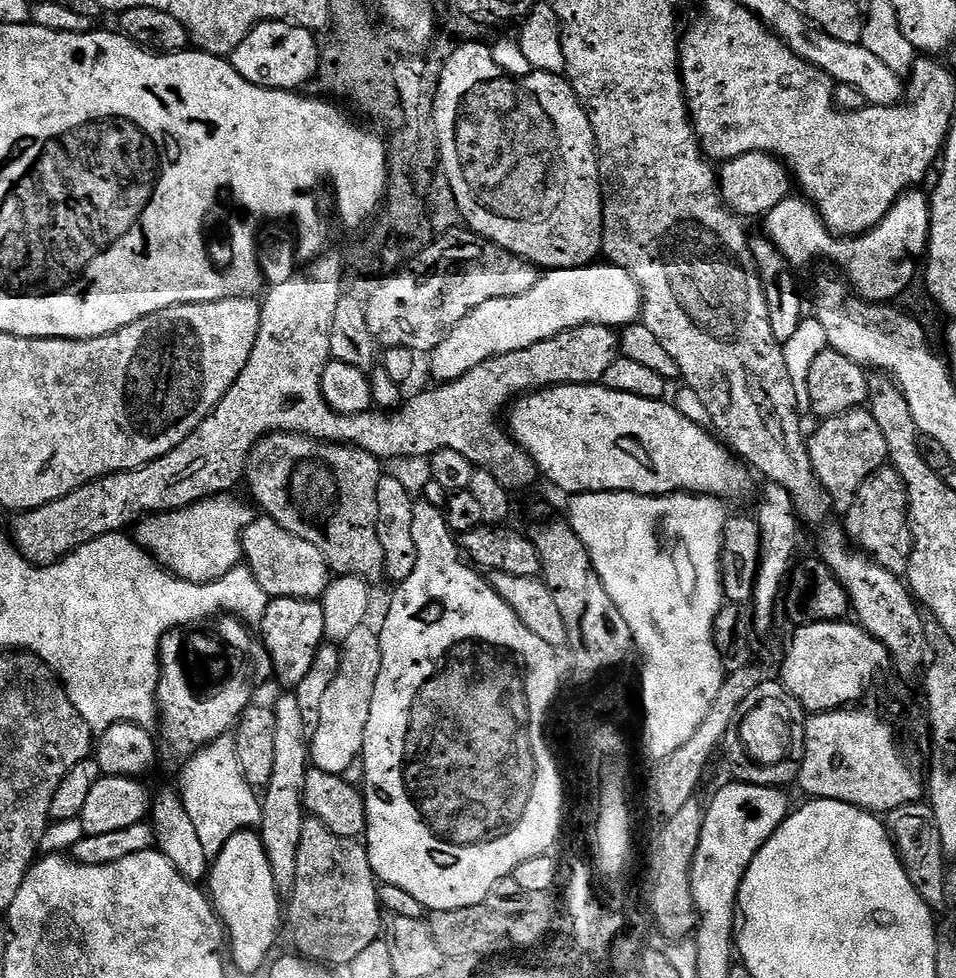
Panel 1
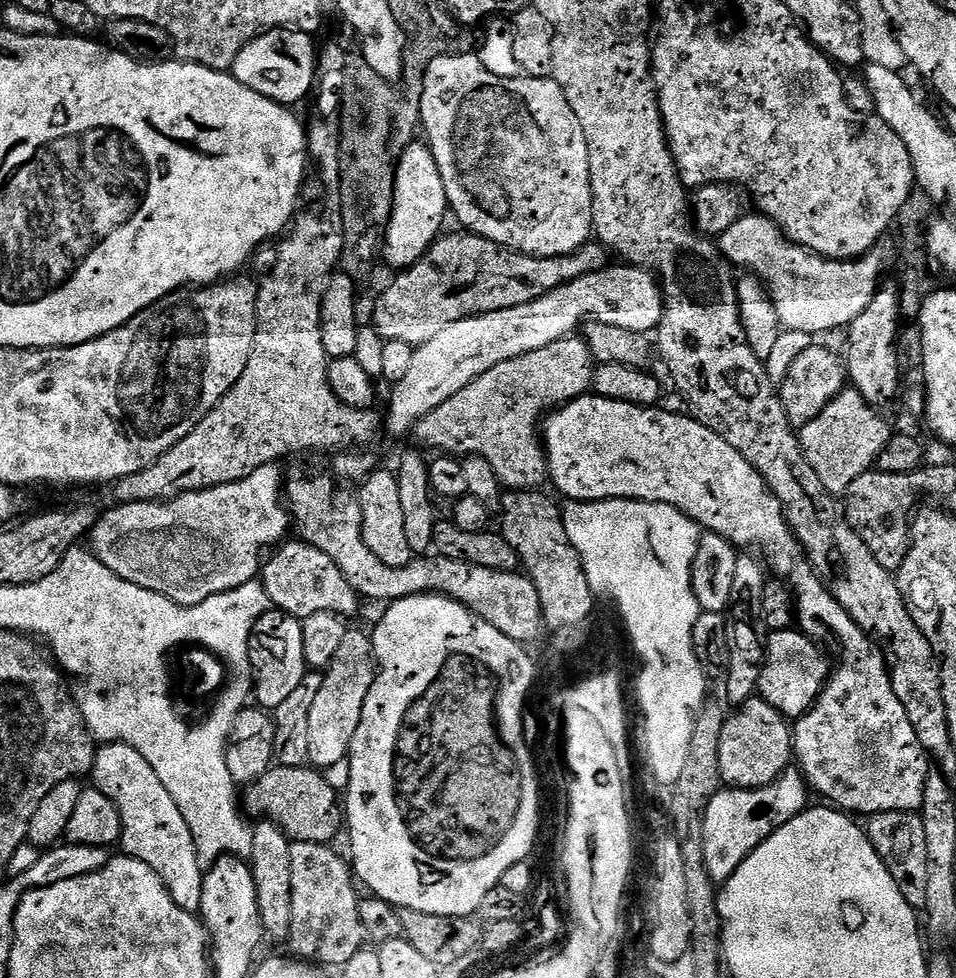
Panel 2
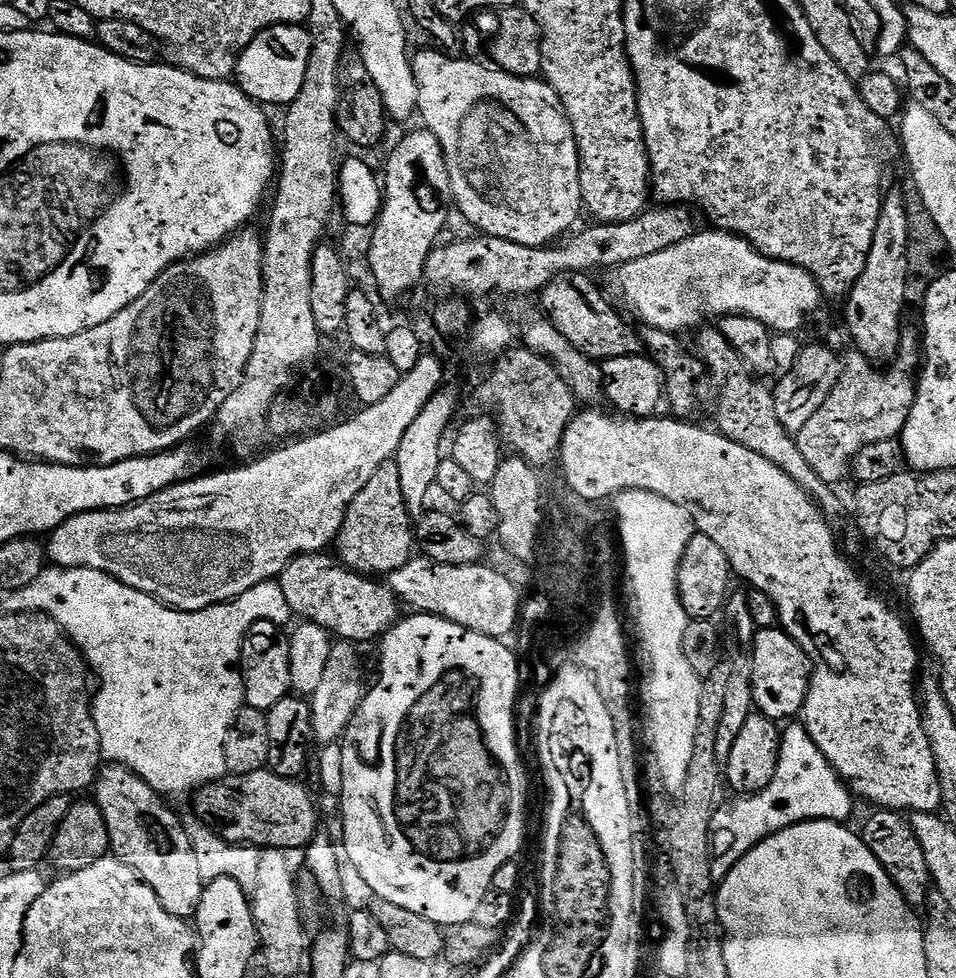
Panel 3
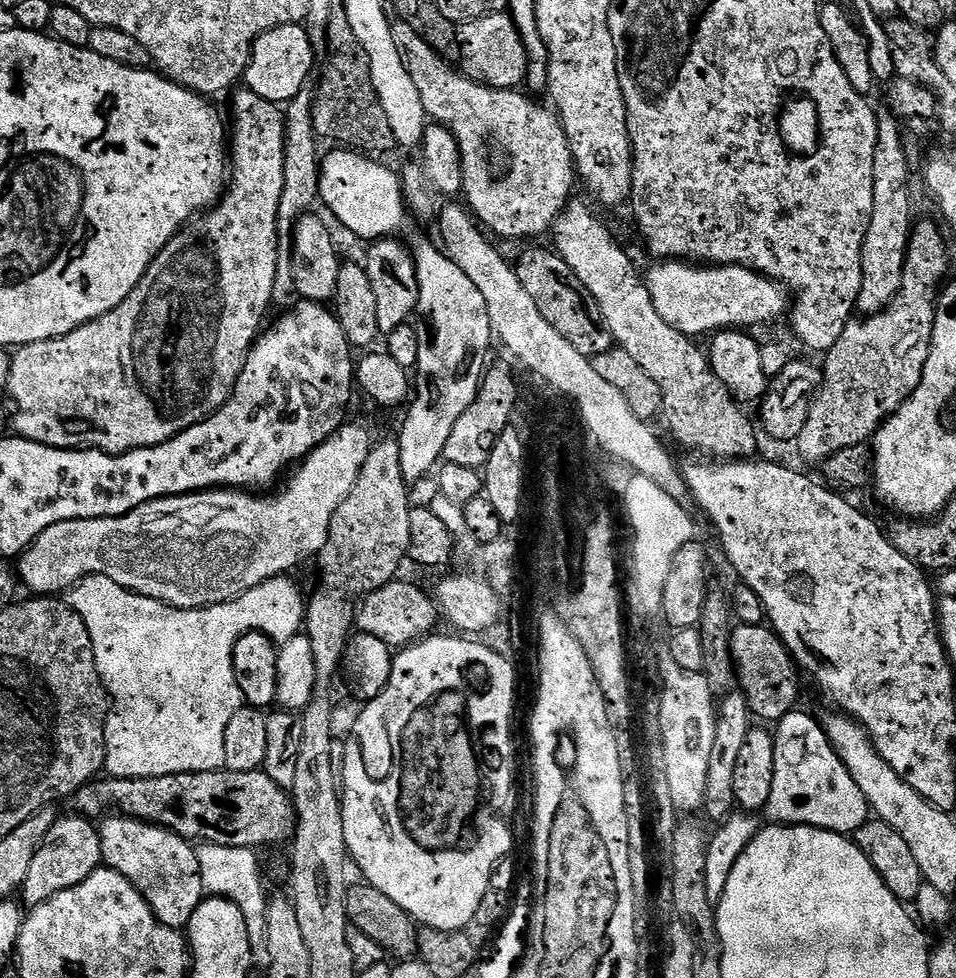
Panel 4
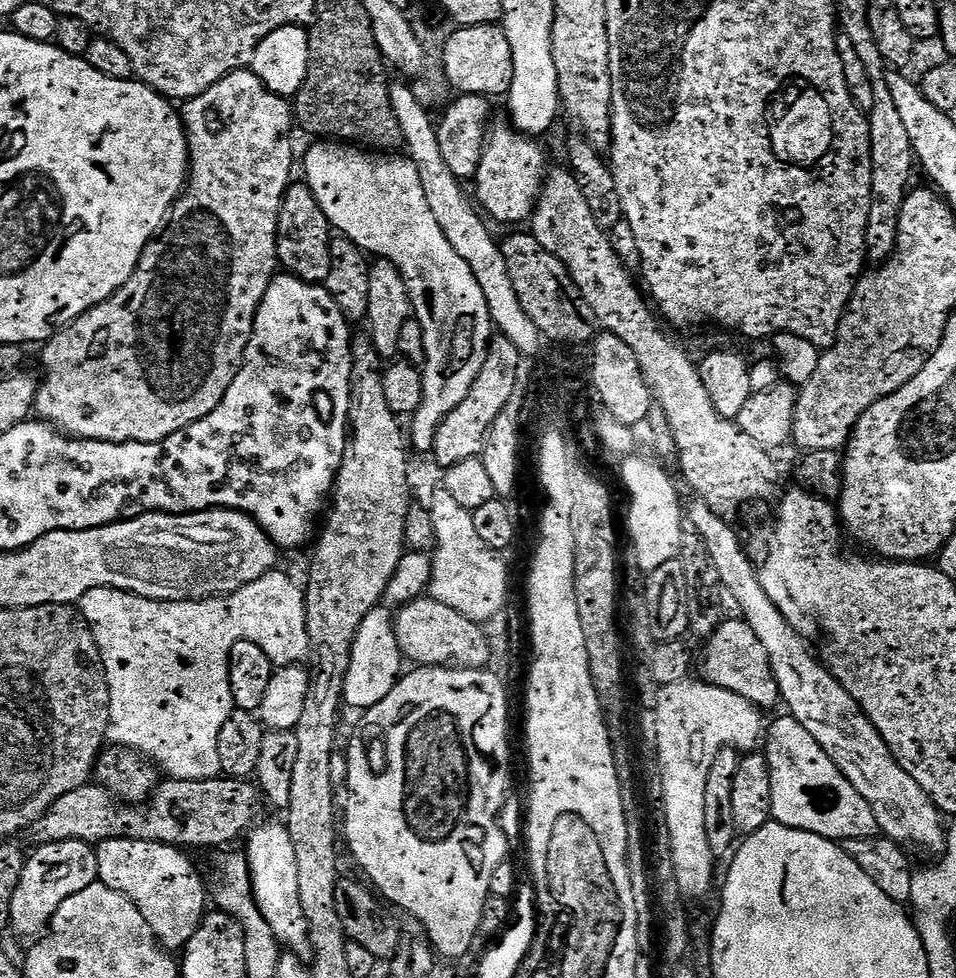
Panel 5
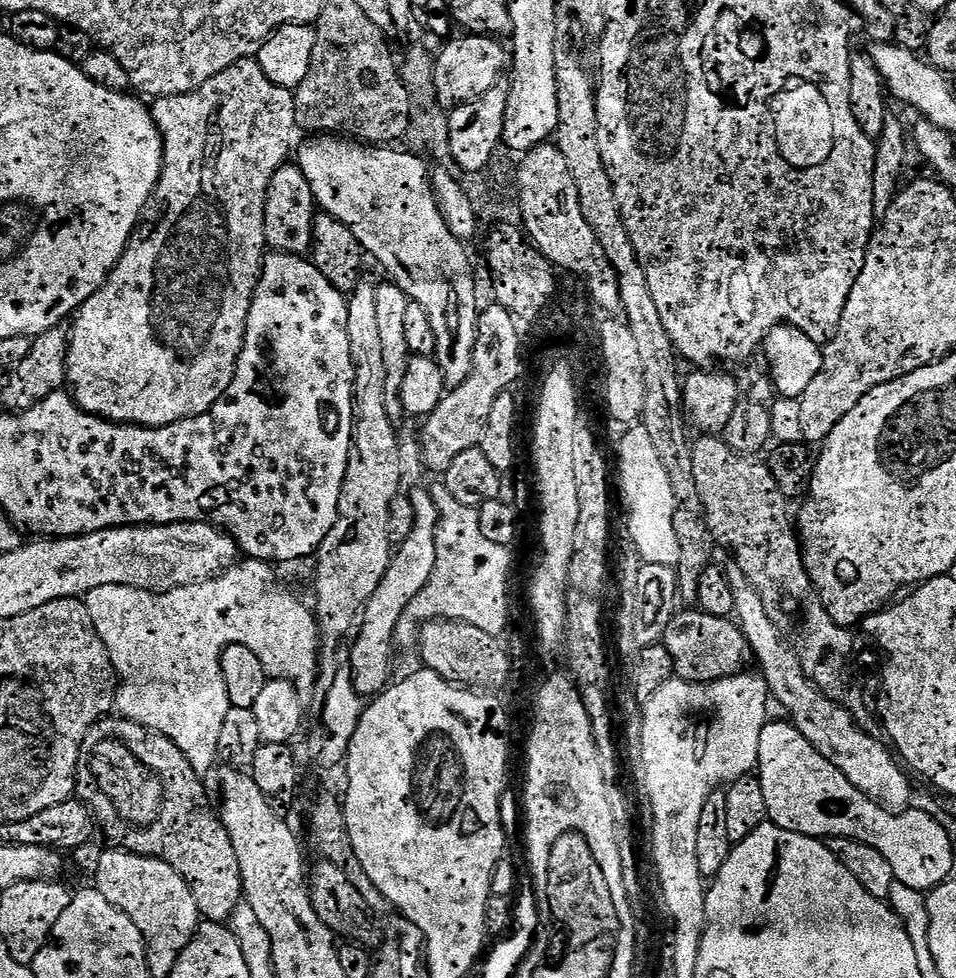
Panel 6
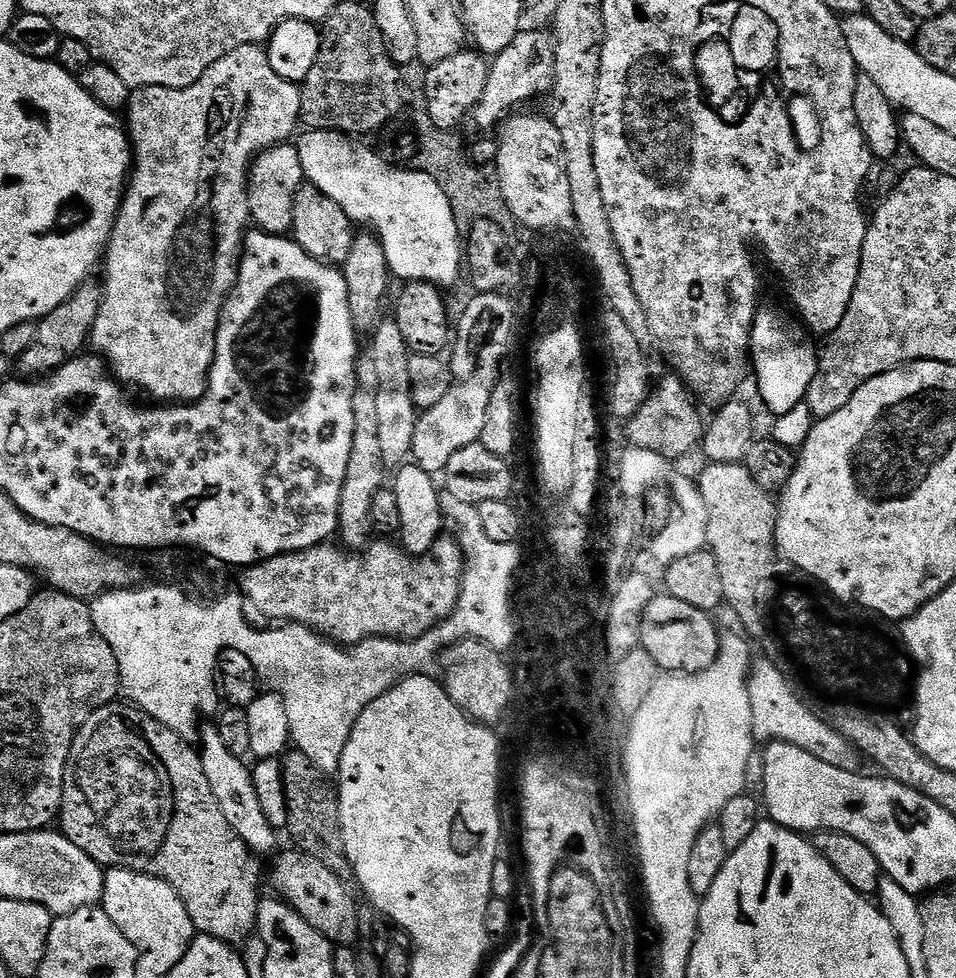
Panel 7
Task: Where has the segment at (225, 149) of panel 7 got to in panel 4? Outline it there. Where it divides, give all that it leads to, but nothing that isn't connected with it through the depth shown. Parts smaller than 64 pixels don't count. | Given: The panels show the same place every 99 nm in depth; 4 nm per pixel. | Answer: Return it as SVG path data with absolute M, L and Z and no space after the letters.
M247 90L240 91L235 93L237 96L232 100L230 179L220 199L203 214L189 220L174 238L170 238L170 242L166 242L166 246L150 262L146 274L142 274L138 286L130 290L128 297L117 308L102 314L89 324L78 326L70 334L53 340L21 344L12 352L10 382L6 392L7 395L12 395L12 400L16 403L16 413L11 413L10 416L10 428L15 435L24 440L33 440L55 448L92 448L96 452L113 454L133 452L136 448L152 448L155 444L161 444L174 438L178 433L185 432L190 426L199 424L201 420L211 416L232 396L238 378L252 352L252 345L256 343L257 336L265 327L264 315L267 314L268 307L276 296L276 267L280 249L277 218L284 185L284 121L286 119L285 113L266 98L258 98L258 94Z

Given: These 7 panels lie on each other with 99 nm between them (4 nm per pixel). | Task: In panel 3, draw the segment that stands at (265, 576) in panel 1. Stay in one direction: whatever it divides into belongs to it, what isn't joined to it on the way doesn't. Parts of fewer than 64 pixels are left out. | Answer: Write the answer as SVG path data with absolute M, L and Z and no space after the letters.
M327 551L311 552L305 556L294 558L285 566L278 577L282 586L282 594L286 594L286 602L290 602L290 610L301 621L322 626L326 631L332 633L333 637L341 641L351 641L357 646L363 646L367 640L379 641L384 633L396 625L401 619L398 601L395 594L388 589L387 583L376 578L369 578L358 572L351 572L345 568L335 555Z

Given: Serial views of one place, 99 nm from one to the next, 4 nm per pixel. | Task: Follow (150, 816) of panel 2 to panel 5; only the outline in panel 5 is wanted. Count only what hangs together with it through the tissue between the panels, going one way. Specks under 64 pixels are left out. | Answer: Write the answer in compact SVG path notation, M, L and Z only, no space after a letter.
M114 838L95 845L98 858L99 883L110 886L112 890L118 890L146 918L150 930L160 942L160 947L165 950L172 948L187 949L188 944L194 938L194 934L202 926L206 916L204 908L204 888L206 892L206 880L196 873L196 868L187 860L185 853L173 844L160 844L156 840L131 840L130 838Z

